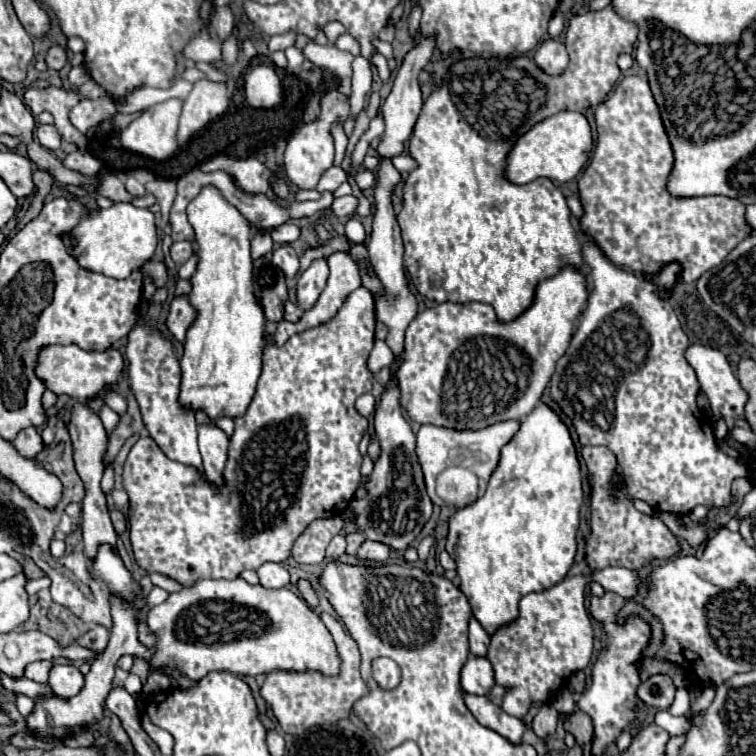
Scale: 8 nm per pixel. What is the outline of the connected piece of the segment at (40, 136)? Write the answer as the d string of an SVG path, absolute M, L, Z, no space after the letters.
M39 124L35 130L35 136L41 142L41 146L47 150L57 150L61 146L61 136L53 124L49 124L49 126Z

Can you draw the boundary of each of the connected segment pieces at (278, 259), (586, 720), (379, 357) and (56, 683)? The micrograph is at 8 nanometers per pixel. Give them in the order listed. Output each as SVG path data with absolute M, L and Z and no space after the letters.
M285 244L285 246L277 246L273 250L273 264L283 270L283 274L287 278L295 278L297 272L299 272L299 256L295 254L295 250Z
M581 710L573 712L573 714L565 720L565 730L575 736L575 740L577 740L579 746L587 746L587 744L591 742L591 738L593 738L593 722L591 722L591 718L589 718L585 712L581 712Z
M375 340L375 346L371 350L369 356L369 370L375 374L379 372L383 366L389 366L393 362L393 352L391 348L383 342L383 340Z
M53 666L49 670L49 680L47 684L51 686L51 690L61 696L61 698L71 698L73 694L79 694L81 686L83 686L85 676L75 668L75 666Z

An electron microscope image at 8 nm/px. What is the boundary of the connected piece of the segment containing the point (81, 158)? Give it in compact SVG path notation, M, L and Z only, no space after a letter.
M81 150L71 152L71 154L63 160L63 166L69 168L69 170L73 170L73 172L85 174L85 176L99 174L99 170L101 170L101 162L99 162L97 158L93 158L91 154L81 152Z

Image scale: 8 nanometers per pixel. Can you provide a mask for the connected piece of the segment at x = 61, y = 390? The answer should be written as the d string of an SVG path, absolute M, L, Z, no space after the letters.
M43 346L37 354L35 362L35 374L37 378L55 394L67 394L75 400L87 400L93 398L97 392L105 390L107 386L113 386L123 372L123 356L109 348L105 352L87 352L79 346Z

